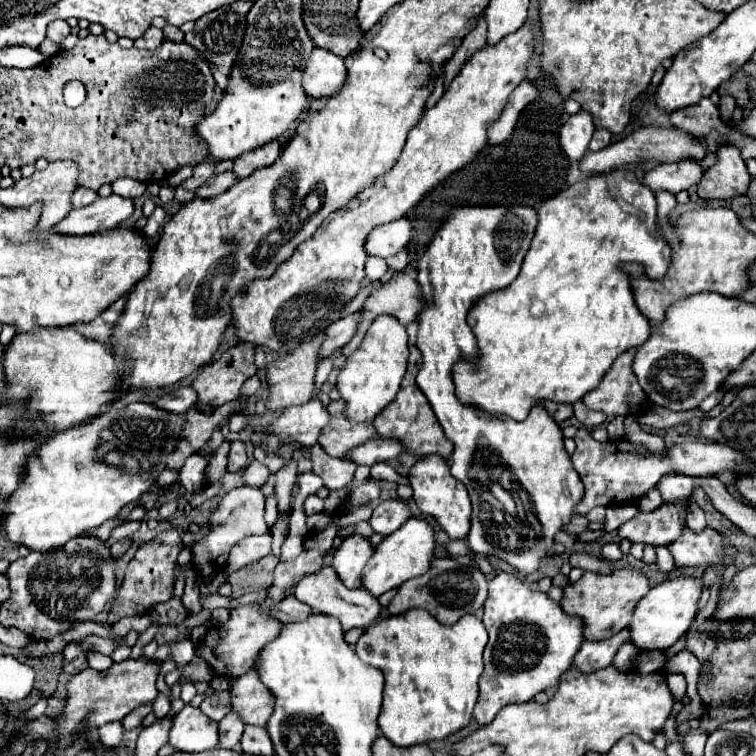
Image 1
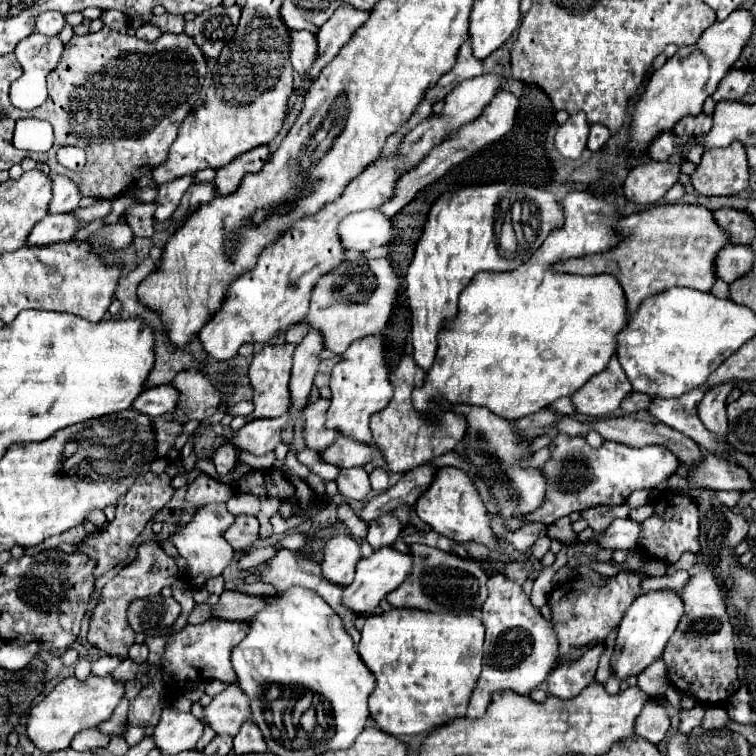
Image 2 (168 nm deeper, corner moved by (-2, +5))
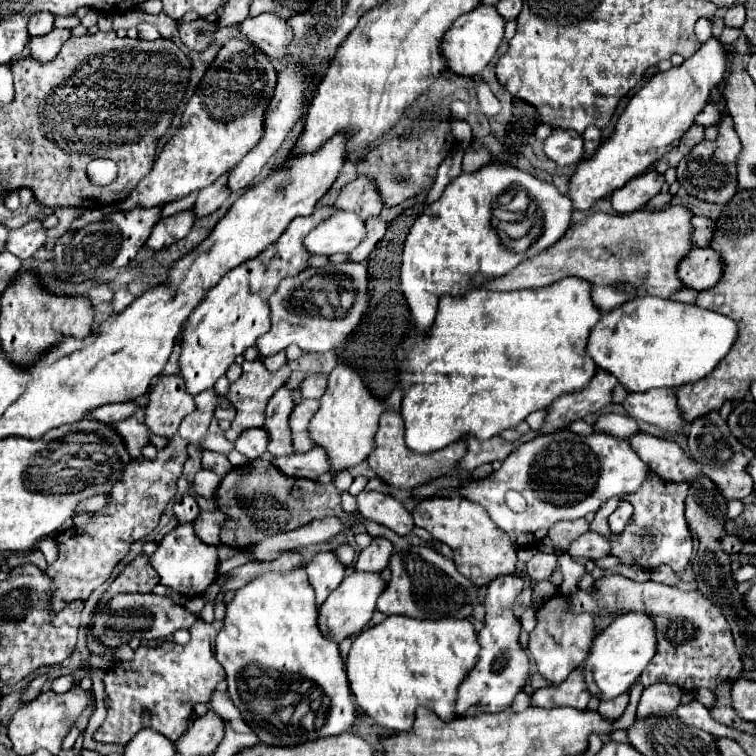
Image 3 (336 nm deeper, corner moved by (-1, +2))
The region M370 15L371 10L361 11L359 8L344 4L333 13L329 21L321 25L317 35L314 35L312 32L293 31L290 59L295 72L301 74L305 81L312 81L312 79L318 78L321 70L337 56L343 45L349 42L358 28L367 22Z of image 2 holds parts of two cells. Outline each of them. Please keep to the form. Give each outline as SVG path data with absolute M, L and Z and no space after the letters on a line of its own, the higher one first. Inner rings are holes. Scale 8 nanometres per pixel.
M344 4L333 13L329 21L321 25L316 35L318 58L313 68L306 72L305 81L312 81L319 77L321 70L337 56L343 45L349 42L358 28L367 22L370 15L371 10L361 11L359 8Z
M293 31L290 45L291 64L295 70L305 77L306 72L313 68L318 58L318 42L312 32Z

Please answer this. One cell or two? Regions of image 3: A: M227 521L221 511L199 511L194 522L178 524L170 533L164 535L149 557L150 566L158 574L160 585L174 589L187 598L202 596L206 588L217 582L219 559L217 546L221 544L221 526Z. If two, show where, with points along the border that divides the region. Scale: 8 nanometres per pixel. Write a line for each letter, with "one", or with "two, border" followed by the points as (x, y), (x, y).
A: two, border (192, 522), (191, 525), (194, 533), (206, 543), (216, 546)

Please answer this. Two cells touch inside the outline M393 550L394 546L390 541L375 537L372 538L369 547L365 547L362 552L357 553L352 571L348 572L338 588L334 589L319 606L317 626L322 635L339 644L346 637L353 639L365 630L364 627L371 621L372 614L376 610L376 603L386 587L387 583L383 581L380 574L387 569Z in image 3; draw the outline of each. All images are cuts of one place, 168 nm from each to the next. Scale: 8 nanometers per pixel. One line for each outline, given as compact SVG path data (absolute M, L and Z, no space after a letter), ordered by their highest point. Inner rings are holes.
M372 538L369 547L357 553L356 562L353 563L352 571L363 573L381 573L387 569L388 560L392 555L394 546L387 539Z
M348 572L338 588L334 589L324 603L319 606L317 626L322 635L339 644L346 637L353 639L365 630L364 627L371 621L372 614L376 610L376 603L387 584L380 574Z

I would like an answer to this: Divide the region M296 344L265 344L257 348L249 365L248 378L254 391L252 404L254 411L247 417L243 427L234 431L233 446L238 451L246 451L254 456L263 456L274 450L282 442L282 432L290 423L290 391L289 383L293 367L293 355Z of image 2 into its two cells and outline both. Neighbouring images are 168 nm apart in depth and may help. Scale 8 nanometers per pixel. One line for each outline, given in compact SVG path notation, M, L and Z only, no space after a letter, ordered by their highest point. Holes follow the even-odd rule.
M285 343L279 345L265 344L257 348L249 365L248 378L254 391L252 404L254 411L247 417L247 422L252 418L276 418L287 414L290 408L289 383L293 367L293 355L296 344Z
M289 413L276 418L252 418L243 427L234 431L233 446L254 456L263 456L282 442L282 432L290 423Z

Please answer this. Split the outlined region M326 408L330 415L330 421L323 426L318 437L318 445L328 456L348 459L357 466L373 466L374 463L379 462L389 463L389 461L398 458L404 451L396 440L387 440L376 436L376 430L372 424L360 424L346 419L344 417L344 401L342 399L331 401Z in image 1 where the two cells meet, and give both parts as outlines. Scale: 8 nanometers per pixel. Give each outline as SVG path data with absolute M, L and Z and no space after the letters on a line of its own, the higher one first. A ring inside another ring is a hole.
M331 401L327 405L330 421L323 426L318 445L330 457L344 458L355 446L376 436L372 424L360 424L344 417L344 401Z
M374 436L362 444L350 449L344 457L353 461L355 465L373 466L374 463L388 462L399 457L404 451L396 440L387 440L385 438Z

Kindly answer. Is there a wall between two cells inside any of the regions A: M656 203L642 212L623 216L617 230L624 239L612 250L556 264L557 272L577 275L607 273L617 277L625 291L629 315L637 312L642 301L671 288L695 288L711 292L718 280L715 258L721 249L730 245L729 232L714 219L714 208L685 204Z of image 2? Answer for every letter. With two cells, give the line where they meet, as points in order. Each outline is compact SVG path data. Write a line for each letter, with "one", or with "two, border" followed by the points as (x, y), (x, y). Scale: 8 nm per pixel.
A: one

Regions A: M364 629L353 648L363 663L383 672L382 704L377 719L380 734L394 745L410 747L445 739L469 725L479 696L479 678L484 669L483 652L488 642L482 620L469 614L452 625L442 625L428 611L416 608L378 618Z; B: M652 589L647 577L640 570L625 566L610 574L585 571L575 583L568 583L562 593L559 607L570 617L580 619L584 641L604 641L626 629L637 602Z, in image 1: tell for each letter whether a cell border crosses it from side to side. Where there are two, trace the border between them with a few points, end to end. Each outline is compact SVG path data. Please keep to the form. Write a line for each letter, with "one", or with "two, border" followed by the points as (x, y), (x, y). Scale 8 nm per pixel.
A: one
B: one

